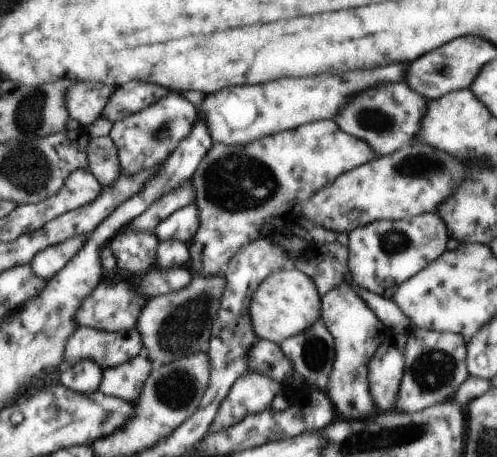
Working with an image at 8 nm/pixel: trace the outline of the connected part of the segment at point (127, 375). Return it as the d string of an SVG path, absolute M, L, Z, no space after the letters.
M140 353L120 366L105 368L100 390L105 395L123 398L134 403L151 376L154 363L147 355Z

